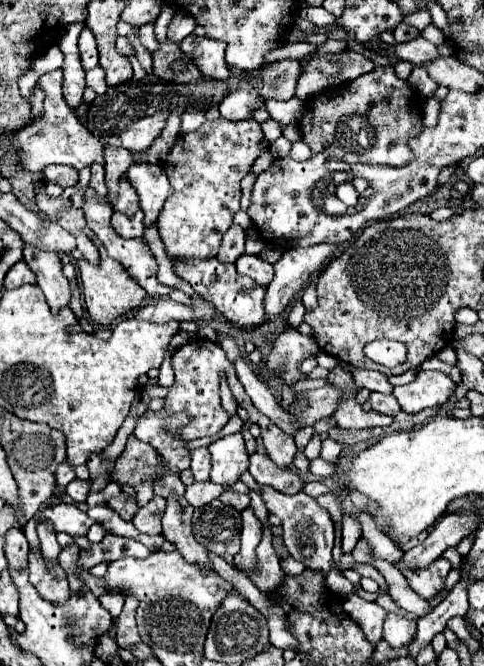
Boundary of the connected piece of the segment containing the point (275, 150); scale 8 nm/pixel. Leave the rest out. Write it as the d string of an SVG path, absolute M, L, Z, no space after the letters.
M278 137L272 145L270 145L270 153L274 155L274 159L280 159L280 157L286 157L290 153L290 147L292 143L286 139L286 137Z

